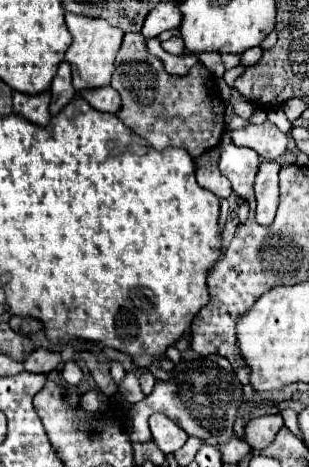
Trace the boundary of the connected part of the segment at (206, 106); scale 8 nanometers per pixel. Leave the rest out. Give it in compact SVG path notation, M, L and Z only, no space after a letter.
M126 33L122 47L116 55L116 69L112 73L112 83L120 97L122 107L118 117L132 127L140 137L148 139L152 147L182 147L196 159L212 147L216 147L226 129L224 125L224 101L220 99L214 81L205 81L201 76L201 62L191 68L184 77L184 89L178 89L180 79L164 71L164 65L158 57L150 55L146 49L146 39L142 33Z

